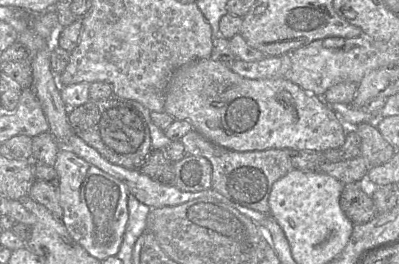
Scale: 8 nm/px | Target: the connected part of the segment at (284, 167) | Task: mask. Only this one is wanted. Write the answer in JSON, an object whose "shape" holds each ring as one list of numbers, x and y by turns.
{"shape":[[192,129,181,139,188,155,206,158,212,165,212,188,243,207,269,213,269,195,272,185,288,174,293,166,287,154,292,149,237,152,206,139]]}

